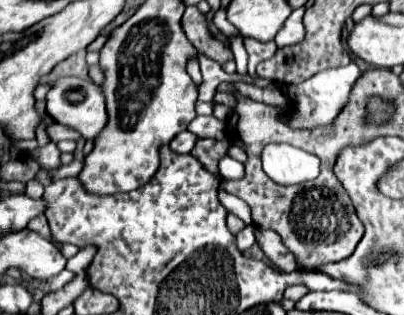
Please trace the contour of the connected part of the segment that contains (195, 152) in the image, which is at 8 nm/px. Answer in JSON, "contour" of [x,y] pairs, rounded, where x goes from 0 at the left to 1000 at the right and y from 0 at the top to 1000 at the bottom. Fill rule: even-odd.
{"contour":[[[488,441],[483,467],[473,473],[473,492],[483,505],[493,505],[493,517],[502,517],[502,530],[527,549],[542,556],[537,517],[547,498],[562,492],[567,473],[567,448],[537,448],[537,441]]]}

